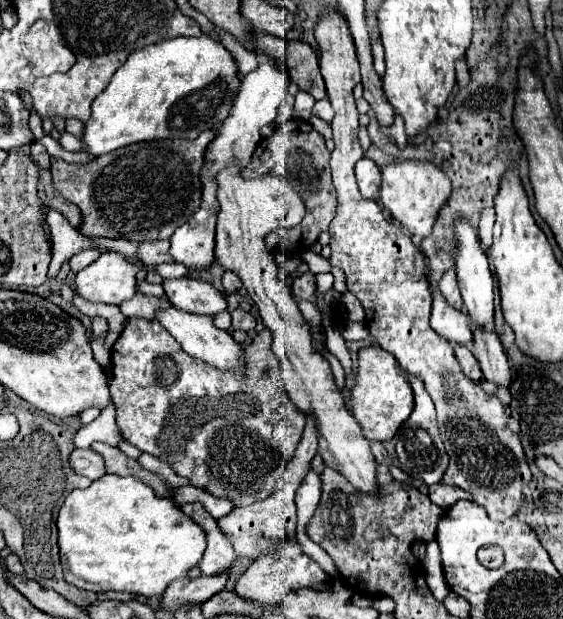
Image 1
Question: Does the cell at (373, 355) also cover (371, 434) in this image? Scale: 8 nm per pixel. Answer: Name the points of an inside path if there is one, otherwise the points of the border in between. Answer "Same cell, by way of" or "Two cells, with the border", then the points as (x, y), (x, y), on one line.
Same cell, by way of (384, 391), (374, 417), (383, 421), (373, 434)

